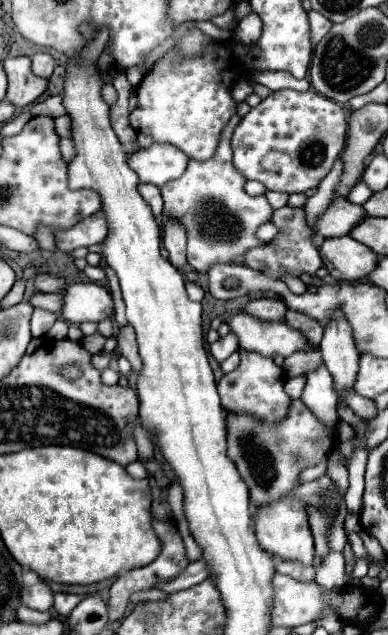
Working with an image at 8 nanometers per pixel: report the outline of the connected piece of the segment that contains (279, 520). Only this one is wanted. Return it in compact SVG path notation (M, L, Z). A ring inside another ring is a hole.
M285 496L283 500L269 504L265 508L257 508L257 514L253 516L253 526L255 526L255 536L259 546L273 554L279 560L291 560L291 562L299 562L303 566L311 566L313 564L313 536L309 530L309 522L307 522L307 512L305 512L305 504L301 504L297 498L293 496Z

